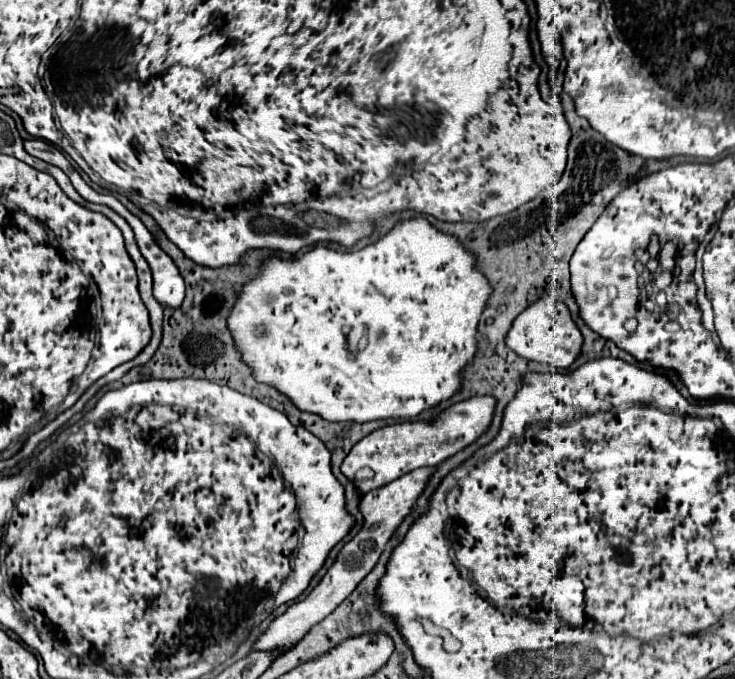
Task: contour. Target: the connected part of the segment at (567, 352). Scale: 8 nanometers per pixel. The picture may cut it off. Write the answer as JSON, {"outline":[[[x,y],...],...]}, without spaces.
{"outline":[[[544,296],[526,308],[512,324],[510,332],[506,334],[506,344],[518,356],[534,362],[550,364],[558,370],[570,368],[582,354],[582,334],[576,328],[574,320],[570,318],[568,308],[556,296]]]}

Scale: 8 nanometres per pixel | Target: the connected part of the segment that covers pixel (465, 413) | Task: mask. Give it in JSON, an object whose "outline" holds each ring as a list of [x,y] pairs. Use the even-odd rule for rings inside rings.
{"outline":[[[476,396],[464,402],[458,402],[444,410],[436,422],[426,424],[426,422],[402,422],[394,426],[384,426],[366,438],[362,438],[346,456],[342,464],[342,474],[348,476],[356,486],[360,494],[366,494],[374,488],[380,488],[402,474],[408,474],[416,468],[422,466],[438,466],[446,458],[458,454],[472,442],[476,442],[492,424],[494,418],[494,398],[492,396]],[[360,468],[370,468],[374,472],[372,478],[368,480],[358,480],[356,482],[356,472]]]}

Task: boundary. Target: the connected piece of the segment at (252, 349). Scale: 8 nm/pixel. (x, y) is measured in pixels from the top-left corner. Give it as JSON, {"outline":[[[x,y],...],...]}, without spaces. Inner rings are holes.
{"outline":[[[408,218],[408,220],[400,220],[388,234],[380,236],[376,242],[364,246],[362,250],[338,252],[332,248],[314,246],[304,256],[292,258],[292,260],[282,260],[278,256],[264,258],[260,272],[252,280],[242,284],[242,288],[238,290],[238,300],[234,304],[234,310],[230,310],[230,316],[226,322],[228,322],[228,330],[232,334],[232,340],[234,340],[234,348],[240,354],[240,360],[252,370],[252,376],[258,384],[266,384],[266,386],[278,390],[280,394],[290,398],[298,410],[316,414],[328,422],[364,424],[364,422],[386,420],[386,418],[414,418],[414,416],[422,414],[424,410],[436,408],[438,404],[442,404],[444,400],[452,398],[454,394],[458,394],[462,390],[462,368],[466,368],[466,364],[470,364],[470,360],[474,358],[474,352],[478,350],[478,342],[474,340],[476,326],[478,326],[478,320],[486,308],[486,300],[490,300],[490,292],[492,292],[490,282],[476,268],[474,252],[466,252],[466,248],[462,248],[458,244],[458,240],[454,240],[450,234],[438,232],[426,218]],[[348,312],[356,312],[356,320],[366,322],[368,328],[372,330],[372,336],[378,332],[384,332],[384,340],[376,342],[376,338],[372,338],[372,348],[380,350],[380,352],[376,352],[378,356],[376,354],[372,358],[364,356],[360,362],[348,352],[346,334],[344,334],[344,328],[350,322]]]}

